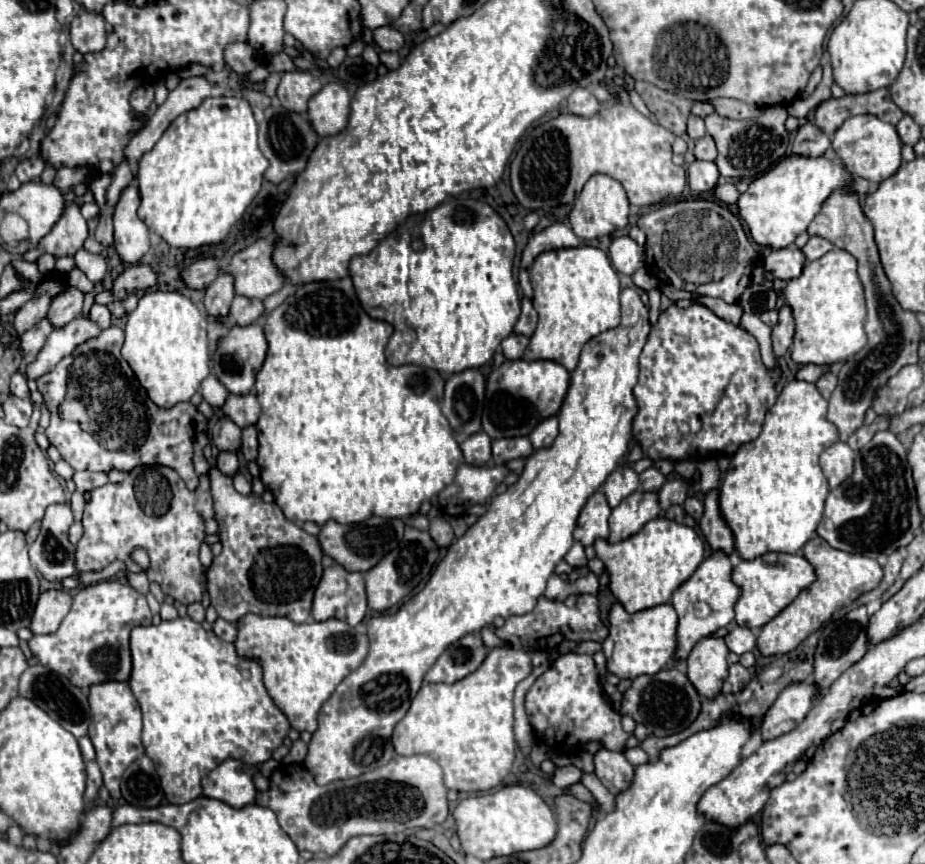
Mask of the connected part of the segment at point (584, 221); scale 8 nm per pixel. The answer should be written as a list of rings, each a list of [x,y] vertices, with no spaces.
[[[593,174],[583,186],[579,198],[575,200],[575,206],[569,214],[569,224],[581,240],[595,240],[613,234],[615,230],[623,230],[627,226],[627,218],[629,218],[629,200],[621,182],[607,174]]]

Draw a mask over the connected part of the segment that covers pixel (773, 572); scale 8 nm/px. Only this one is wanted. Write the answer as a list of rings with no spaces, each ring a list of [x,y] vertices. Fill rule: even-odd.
[[[769,552],[755,560],[741,560],[741,564],[733,570],[733,580],[741,588],[741,596],[735,604],[735,622],[747,628],[761,628],[789,606],[801,590],[815,582],[815,570],[799,554]]]

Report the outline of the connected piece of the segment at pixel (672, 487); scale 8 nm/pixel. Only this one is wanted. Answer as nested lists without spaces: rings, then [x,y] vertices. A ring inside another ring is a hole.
[[[671,478],[665,482],[665,486],[661,486],[657,496],[661,510],[667,510],[673,504],[683,504],[687,496],[687,482],[683,478]]]

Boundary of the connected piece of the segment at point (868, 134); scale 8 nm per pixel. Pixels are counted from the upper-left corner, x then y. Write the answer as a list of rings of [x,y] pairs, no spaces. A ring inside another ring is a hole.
[[[851,116],[843,122],[843,126],[833,134],[831,146],[835,154],[841,158],[843,166],[849,170],[849,174],[865,178],[869,182],[883,182],[885,178],[893,176],[897,168],[901,166],[901,140],[893,124],[883,122],[875,116]]]

